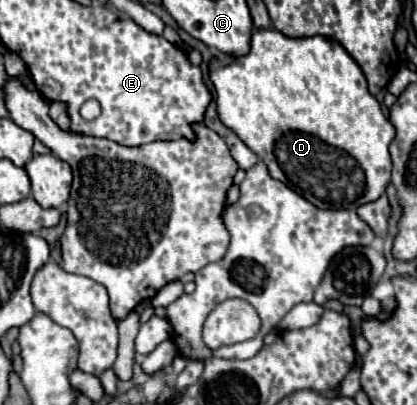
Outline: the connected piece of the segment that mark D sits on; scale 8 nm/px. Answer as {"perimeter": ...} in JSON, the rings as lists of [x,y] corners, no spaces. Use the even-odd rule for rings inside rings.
{"perimeter":[[[256,30],[246,56],[230,58],[220,54],[212,60],[210,80],[216,88],[222,124],[234,130],[260,156],[272,178],[284,180],[288,188],[290,180],[298,180],[298,194],[310,204],[316,204],[316,208],[356,210],[360,204],[374,202],[386,194],[392,178],[390,144],[396,130],[382,114],[378,100],[368,92],[360,66],[336,40],[324,36],[288,38],[278,30]]]}

